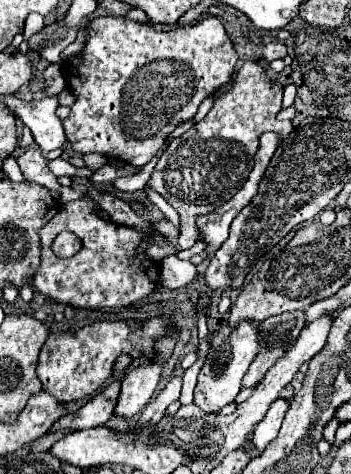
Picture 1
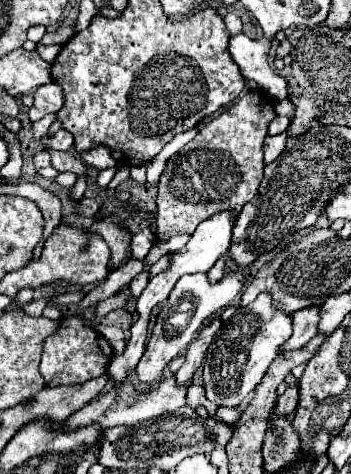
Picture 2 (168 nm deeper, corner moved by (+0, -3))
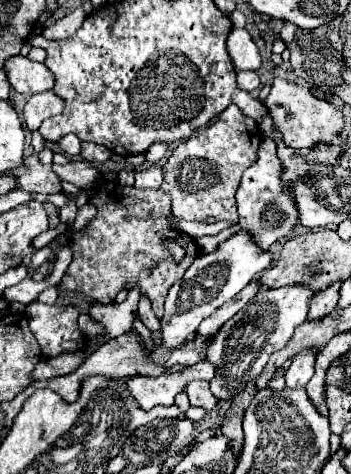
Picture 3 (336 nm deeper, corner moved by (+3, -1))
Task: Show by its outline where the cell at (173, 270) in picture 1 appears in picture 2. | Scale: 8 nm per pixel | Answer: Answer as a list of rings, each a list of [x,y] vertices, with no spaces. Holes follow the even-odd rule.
[[[228,271],[222,277],[222,281],[218,281],[216,285],[208,283],[206,273],[182,275],[176,281],[166,305],[160,309],[160,313],[156,317],[156,325],[152,329],[152,335],[150,335],[148,343],[146,343],[146,351],[144,351],[144,355],[142,355],[142,359],[136,367],[138,381],[146,383],[146,385],[158,385],[162,381],[162,373],[168,367],[168,363],[174,357],[178,357],[180,353],[184,353],[186,347],[192,343],[194,333],[198,331],[202,321],[208,315],[216,313],[218,309],[230,305],[234,301],[234,297],[240,293],[242,283],[244,283],[244,273],[240,273],[240,271]]]

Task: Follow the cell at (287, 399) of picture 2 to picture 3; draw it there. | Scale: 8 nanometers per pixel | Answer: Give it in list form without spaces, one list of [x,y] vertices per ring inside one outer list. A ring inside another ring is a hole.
[[[303,349],[293,357],[291,367],[285,373],[287,379],[287,389],[295,389],[297,385],[305,387],[307,381],[313,377],[315,373],[315,357],[317,357],[317,349]]]

